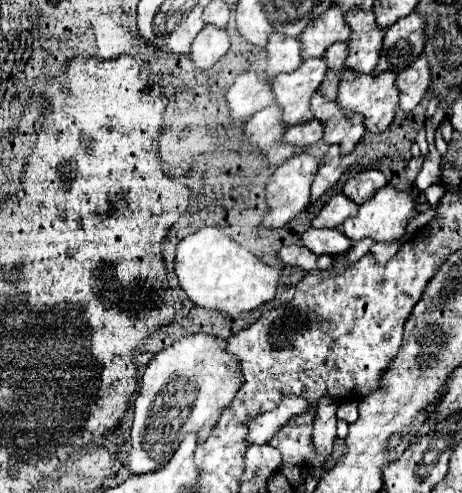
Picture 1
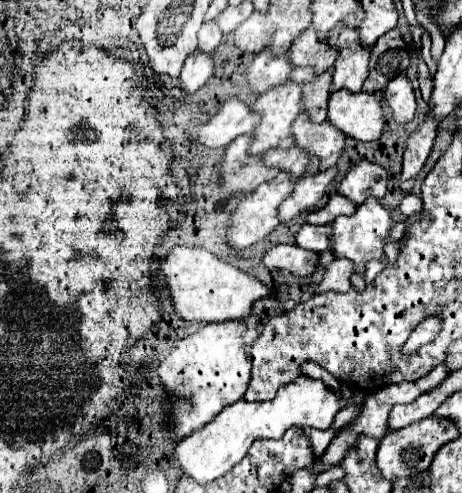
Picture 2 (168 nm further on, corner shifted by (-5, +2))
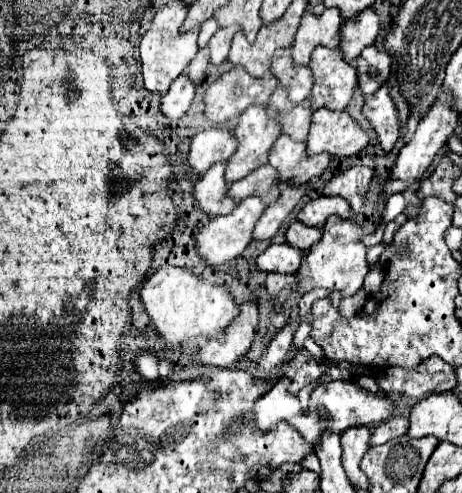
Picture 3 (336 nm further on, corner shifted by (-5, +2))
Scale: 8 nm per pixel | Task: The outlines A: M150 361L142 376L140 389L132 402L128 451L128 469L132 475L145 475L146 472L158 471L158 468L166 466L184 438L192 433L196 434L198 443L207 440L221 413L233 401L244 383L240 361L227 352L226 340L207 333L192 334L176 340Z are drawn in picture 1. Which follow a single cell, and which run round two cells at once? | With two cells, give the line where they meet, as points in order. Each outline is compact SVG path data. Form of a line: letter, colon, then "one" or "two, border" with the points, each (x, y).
A: one

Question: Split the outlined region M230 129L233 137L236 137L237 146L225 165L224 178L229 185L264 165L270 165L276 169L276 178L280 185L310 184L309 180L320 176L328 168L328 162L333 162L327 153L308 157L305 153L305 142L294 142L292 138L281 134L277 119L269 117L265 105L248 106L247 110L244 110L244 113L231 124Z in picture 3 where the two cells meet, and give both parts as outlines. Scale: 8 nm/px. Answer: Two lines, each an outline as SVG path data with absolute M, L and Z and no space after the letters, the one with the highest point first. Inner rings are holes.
M265 105L248 106L247 110L244 110L243 114L240 114L235 122L230 126L233 137L236 137L237 146L232 157L226 161L225 165L225 182L231 184L235 180L244 178L248 174L255 172L256 169L267 165L267 157L272 144L281 136L281 129L277 119L269 117Z
M284 134L273 142L267 157L267 165L276 169L280 185L310 184L309 180L320 176L328 168L328 162L333 162L329 154L320 153L308 157L305 142L294 142Z

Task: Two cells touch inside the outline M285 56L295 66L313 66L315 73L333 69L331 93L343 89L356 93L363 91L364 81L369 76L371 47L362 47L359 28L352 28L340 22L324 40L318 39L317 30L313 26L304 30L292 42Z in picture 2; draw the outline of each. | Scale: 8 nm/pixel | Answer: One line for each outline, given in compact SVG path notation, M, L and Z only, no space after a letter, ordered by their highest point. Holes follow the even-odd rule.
M340 22L324 39L339 50L333 67L331 93L337 90L363 91L363 84L369 76L371 47L362 47L359 28L352 28Z
M313 26L301 32L286 52L286 57L295 66L313 66L315 73L333 69L339 50L325 40L318 39Z

